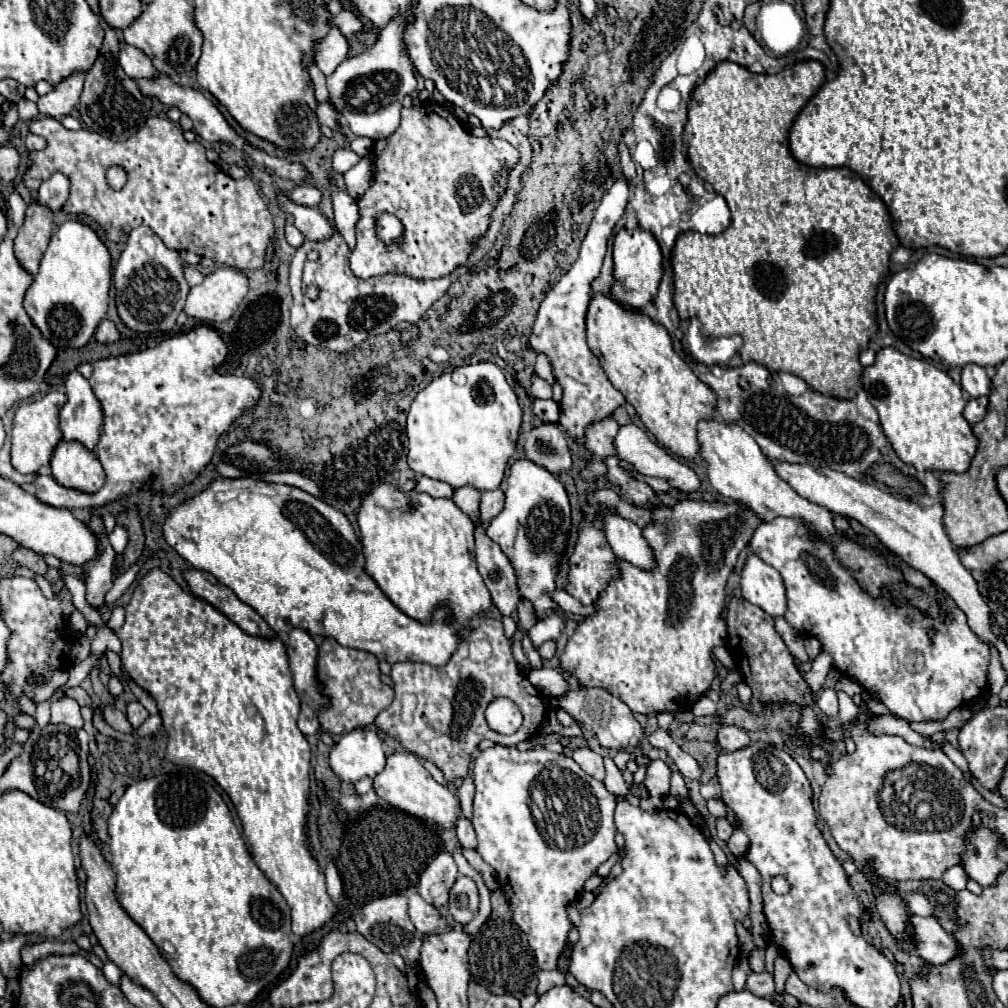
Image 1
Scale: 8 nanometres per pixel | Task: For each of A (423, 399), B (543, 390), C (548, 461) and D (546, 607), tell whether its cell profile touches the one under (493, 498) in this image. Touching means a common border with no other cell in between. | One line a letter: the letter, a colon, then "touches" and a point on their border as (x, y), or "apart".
A: touches (491, 489)
B: apart
C: apart
D: touches (502, 508)

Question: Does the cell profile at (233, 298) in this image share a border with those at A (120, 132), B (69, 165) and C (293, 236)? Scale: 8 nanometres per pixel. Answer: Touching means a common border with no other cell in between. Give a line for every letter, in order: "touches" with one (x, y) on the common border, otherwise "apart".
A: apart
B: touches (231, 266)
C: apart

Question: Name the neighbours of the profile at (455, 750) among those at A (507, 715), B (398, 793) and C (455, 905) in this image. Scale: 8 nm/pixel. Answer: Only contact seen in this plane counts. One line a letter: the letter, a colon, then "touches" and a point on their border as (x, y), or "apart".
A: touches (498, 698)
B: touches (411, 753)
C: apart

